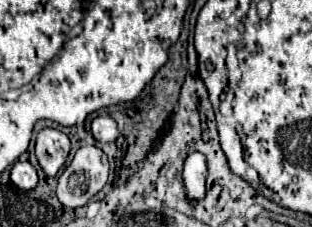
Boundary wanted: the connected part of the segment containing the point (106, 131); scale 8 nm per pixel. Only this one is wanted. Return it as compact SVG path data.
M99 115L91 121L91 135L99 143L111 143L119 137L119 129L117 123L111 119L111 115Z

